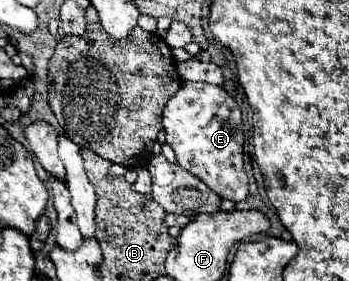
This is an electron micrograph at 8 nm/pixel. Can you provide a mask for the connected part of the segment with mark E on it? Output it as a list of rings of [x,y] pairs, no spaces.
[[[184,81],[178,93],[164,107],[162,123],[166,129],[166,143],[174,149],[178,165],[202,177],[202,181],[206,181],[206,185],[222,199],[246,199],[248,177],[242,159],[244,133],[240,107],[220,85]]]

